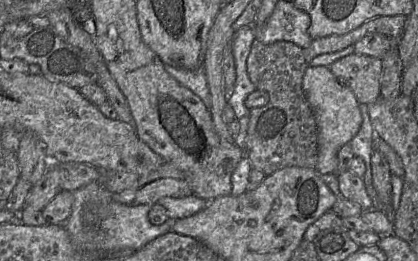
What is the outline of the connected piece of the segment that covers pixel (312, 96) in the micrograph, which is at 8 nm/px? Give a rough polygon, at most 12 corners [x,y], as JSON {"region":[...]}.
{"region":[[329,67],[302,86],[317,124],[320,175],[361,127],[360,103]]}

